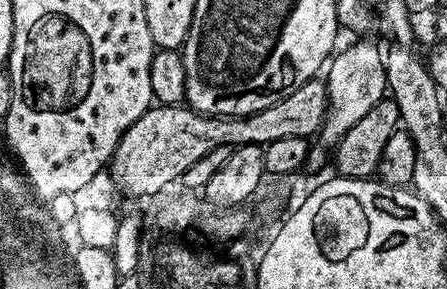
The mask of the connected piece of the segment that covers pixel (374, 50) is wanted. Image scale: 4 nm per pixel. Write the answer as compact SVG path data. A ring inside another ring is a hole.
M359 38L356 44L351 44L347 49L336 51L325 68L325 83L327 85L327 118L323 122L310 145L307 154L306 167L319 168L323 163L328 163L329 153L338 144L339 139L373 106L377 106L388 95L387 75L383 65L384 53L375 44L370 44L367 38Z

